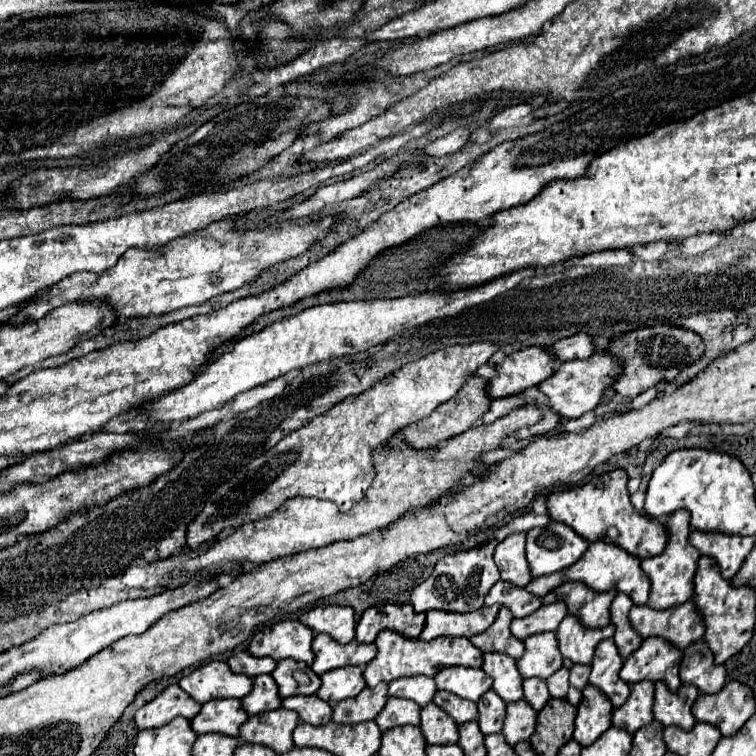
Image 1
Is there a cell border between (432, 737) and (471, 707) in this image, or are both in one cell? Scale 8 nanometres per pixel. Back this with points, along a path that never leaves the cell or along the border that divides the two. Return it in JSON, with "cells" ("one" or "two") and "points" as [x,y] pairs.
{"cells":"two","points":[[433,701],[443,712],[451,716],[458,725]]}

